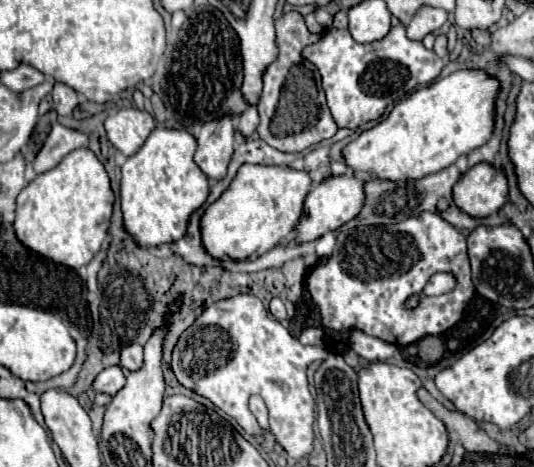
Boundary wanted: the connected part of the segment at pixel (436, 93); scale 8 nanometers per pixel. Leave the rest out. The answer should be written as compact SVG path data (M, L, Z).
M457 70L439 78L399 102L385 120L353 140L343 150L345 162L359 174L383 180L417 180L435 174L491 138L499 88L499 80L485 70Z

